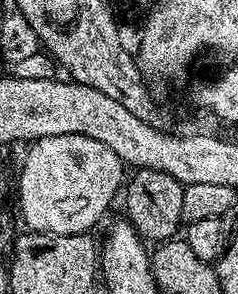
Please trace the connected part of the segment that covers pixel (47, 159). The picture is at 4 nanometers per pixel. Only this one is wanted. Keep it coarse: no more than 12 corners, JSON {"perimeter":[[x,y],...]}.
{"perimeter":[[78,134],[39,138],[17,198],[30,231],[88,234],[127,167]]}

